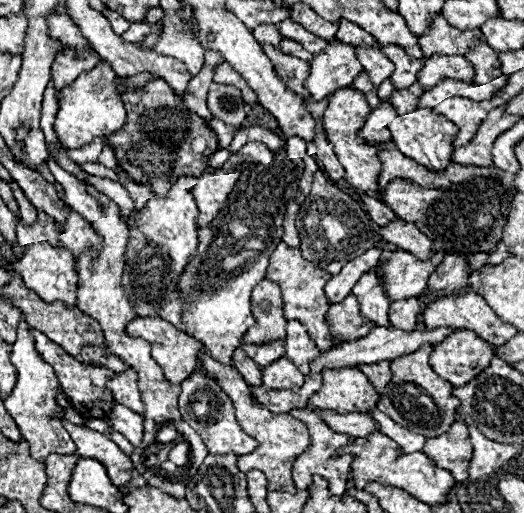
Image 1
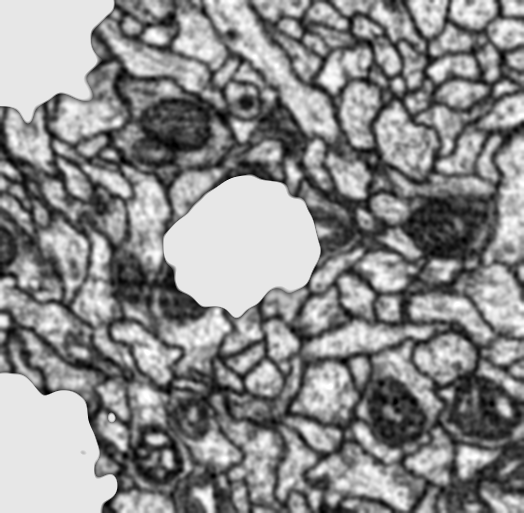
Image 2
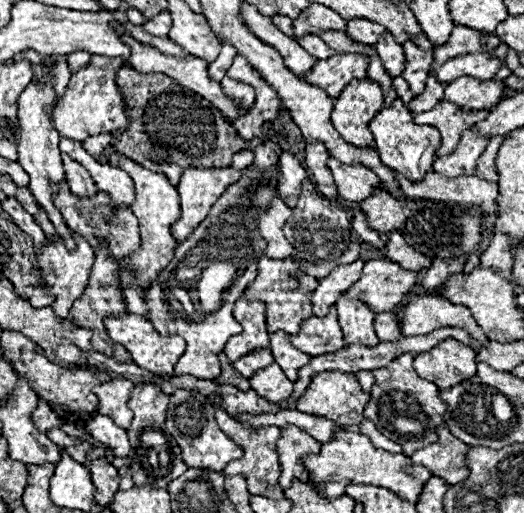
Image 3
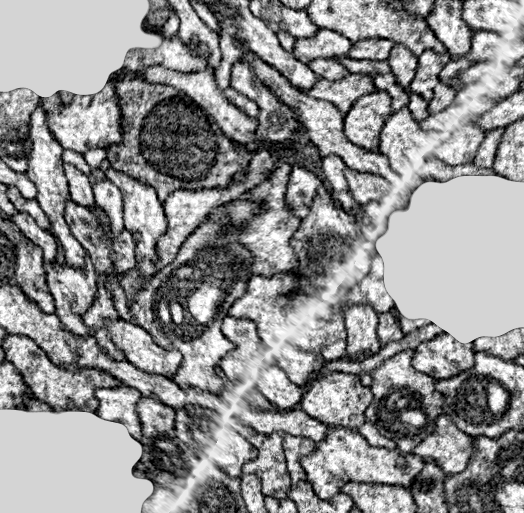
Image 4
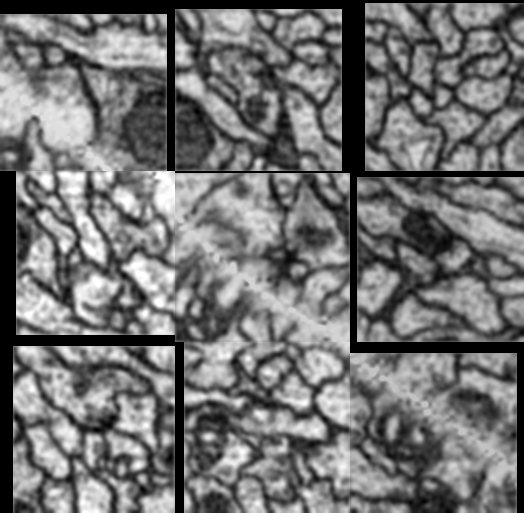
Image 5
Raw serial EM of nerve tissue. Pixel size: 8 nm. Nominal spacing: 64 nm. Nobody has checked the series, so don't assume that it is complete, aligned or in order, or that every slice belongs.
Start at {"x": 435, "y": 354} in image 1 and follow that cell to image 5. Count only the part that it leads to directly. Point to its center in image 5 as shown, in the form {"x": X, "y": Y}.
{"x": 431, "y": 369}

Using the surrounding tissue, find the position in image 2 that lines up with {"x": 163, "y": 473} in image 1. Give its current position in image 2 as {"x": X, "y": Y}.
{"x": 152, "y": 478}

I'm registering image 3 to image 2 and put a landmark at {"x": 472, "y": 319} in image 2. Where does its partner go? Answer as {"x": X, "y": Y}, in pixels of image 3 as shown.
{"x": 469, "y": 324}

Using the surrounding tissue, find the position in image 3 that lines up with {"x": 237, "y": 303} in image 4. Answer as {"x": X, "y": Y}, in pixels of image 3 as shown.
{"x": 247, "y": 288}

